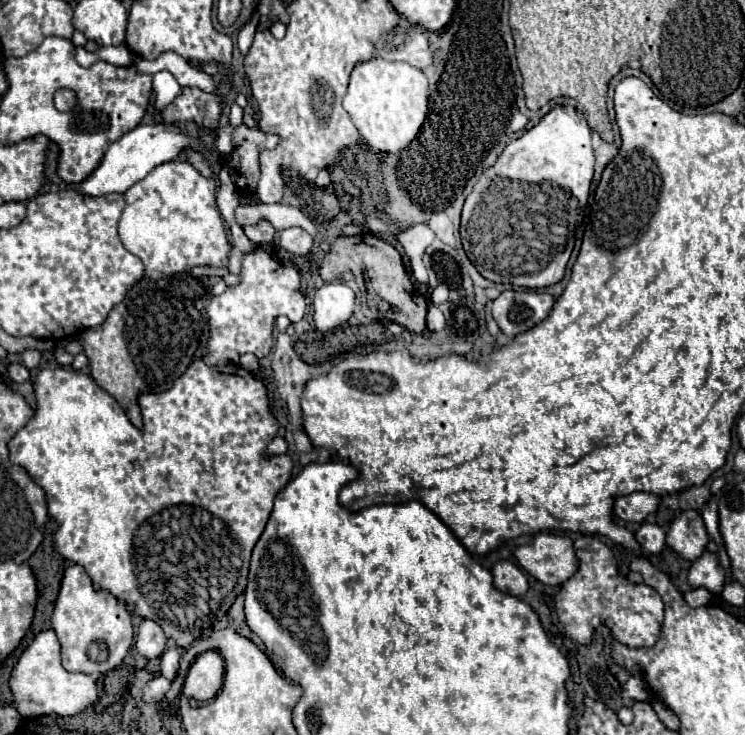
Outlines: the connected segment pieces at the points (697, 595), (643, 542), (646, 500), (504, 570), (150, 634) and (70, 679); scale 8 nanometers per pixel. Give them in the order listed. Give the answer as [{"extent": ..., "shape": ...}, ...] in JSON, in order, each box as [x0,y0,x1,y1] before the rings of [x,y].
[{"extent":[683,588,711,608],"shape":[[[697,588],[697,590],[687,592],[683,598],[685,598],[685,602],[687,602],[691,608],[699,608],[699,606],[707,606],[707,604],[709,604],[711,594],[709,594],[705,588]]]},{"extent":[635,524,665,556],"shape":[[[643,524],[639,532],[635,534],[639,546],[641,546],[641,556],[657,556],[665,550],[665,532],[657,524]]]},{"extent":[615,492,659,522],"shape":[[[633,492],[627,496],[617,498],[615,502],[615,514],[625,522],[645,522],[651,514],[655,514],[659,508],[659,498],[655,494],[645,492]]]},{"extent":[493,562,527,596],"shape":[[[497,562],[493,566],[493,584],[497,586],[497,590],[511,594],[511,596],[523,596],[527,592],[527,578],[525,574],[511,562]]]},{"extent":[135,620,167,658],"shape":[[[143,620],[139,624],[135,646],[137,646],[137,652],[141,656],[159,658],[163,654],[163,650],[165,650],[165,644],[167,644],[167,636],[165,636],[163,628],[157,622]]]},{"extent":[9,630,97,718],"shape":[[[45,630],[21,654],[17,666],[11,672],[9,688],[13,692],[15,708],[23,718],[37,716],[75,716],[97,700],[97,684],[89,674],[71,674],[61,666],[59,640],[53,630]]]}]

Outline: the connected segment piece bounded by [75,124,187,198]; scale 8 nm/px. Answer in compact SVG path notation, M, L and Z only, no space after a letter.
M175 124L137 126L135 130L127 132L123 138L119 138L117 142L113 142L109 146L109 150L101 158L99 166L85 180L75 184L75 192L81 196L91 196L91 198L111 194L111 192L123 194L135 182L143 180L155 166L175 160L183 152L185 146L187 146L187 136Z

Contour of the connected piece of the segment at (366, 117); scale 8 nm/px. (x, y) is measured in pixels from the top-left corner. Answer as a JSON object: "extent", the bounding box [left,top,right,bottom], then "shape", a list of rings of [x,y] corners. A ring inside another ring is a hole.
{"extent":[343,58,427,152],"shape":[[[373,58],[353,68],[343,108],[349,112],[359,134],[373,150],[401,152],[413,142],[427,118],[427,78],[407,62],[385,62],[383,58]]]}

